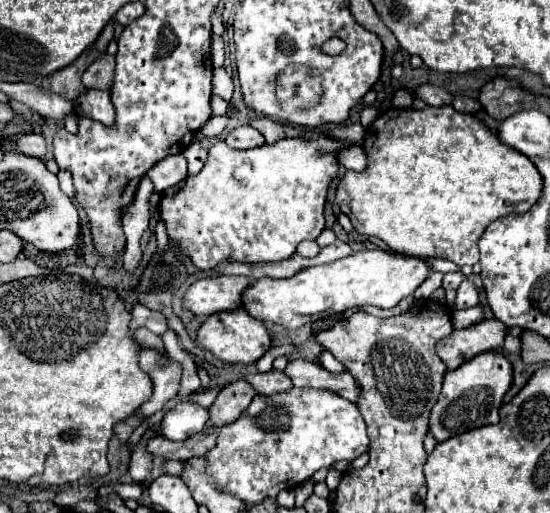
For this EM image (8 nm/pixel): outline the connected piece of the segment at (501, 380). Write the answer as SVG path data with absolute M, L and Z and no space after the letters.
M500 352L478 354L464 366L446 372L438 402L430 412L430 434L436 438L436 442L444 442L462 432L486 424L496 424L498 408L502 406L502 398L508 392L510 384L512 384L512 366Z

